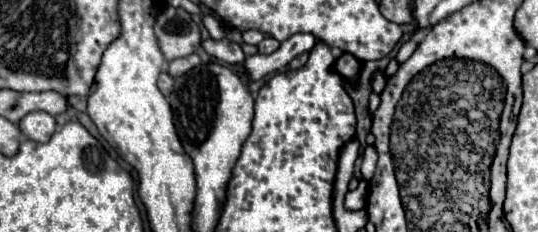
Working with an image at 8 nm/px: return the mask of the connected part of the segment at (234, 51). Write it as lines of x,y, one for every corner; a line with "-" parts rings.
207,38
201,42
203,50
213,56
215,60
219,62
225,62
225,64
235,64
235,62
243,62
245,60
245,54
243,50
239,48
239,44
235,42
227,42
227,38
221,38
221,40
213,40
213,38

